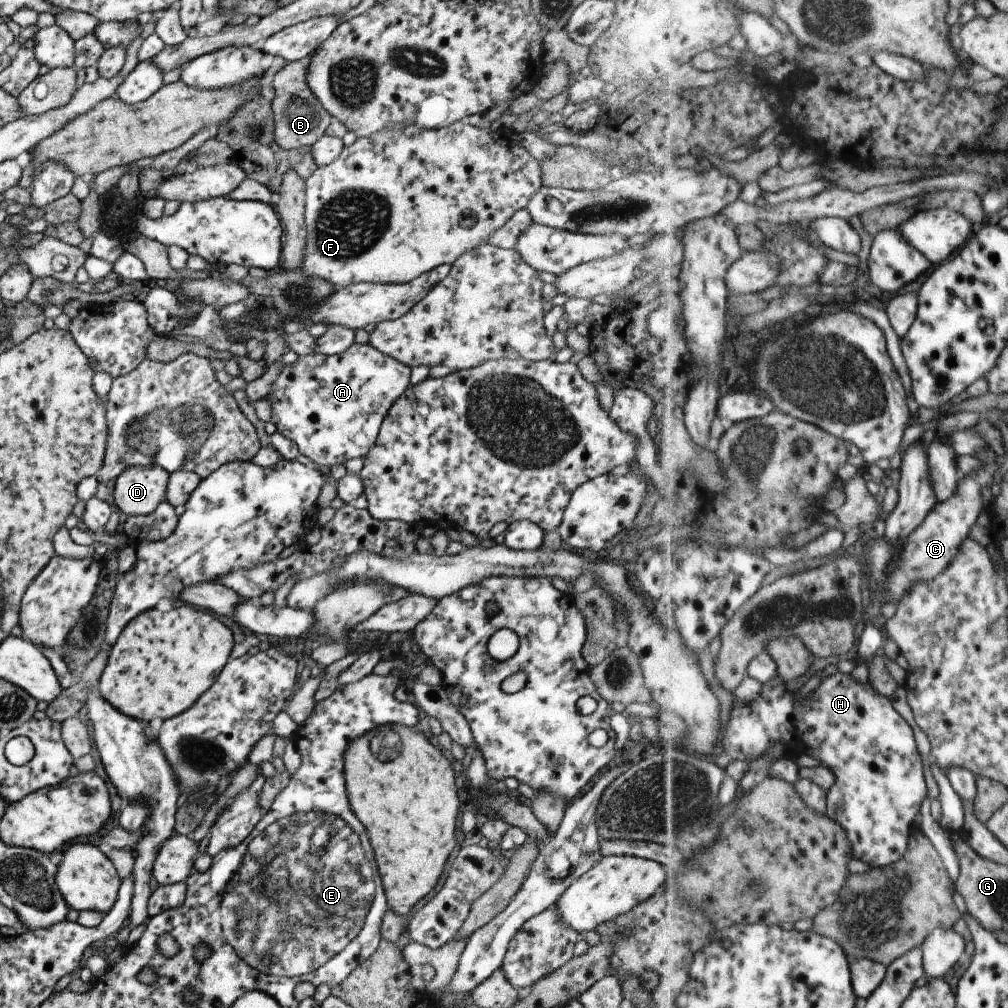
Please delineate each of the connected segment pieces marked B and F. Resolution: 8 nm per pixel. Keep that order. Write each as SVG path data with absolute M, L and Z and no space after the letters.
M306 56L286 63L273 78L272 87L275 90L275 95L270 102L270 107L274 118L274 141L283 150L312 146L325 134L325 128L333 120L307 86L306 70L309 61L310 56Z
M459 121L440 129L420 129L409 125L406 127L387 128L366 137L357 137L347 147L343 147L339 156L329 164L316 167L304 180L304 225L306 241L301 262L295 270L330 282L335 288L347 288L355 283L401 284L416 279L417 276L442 264L451 264L467 250L485 243L487 237L503 226L508 218L519 209L525 209L531 195L542 185L540 164L521 146L519 136L505 129L483 130Z

